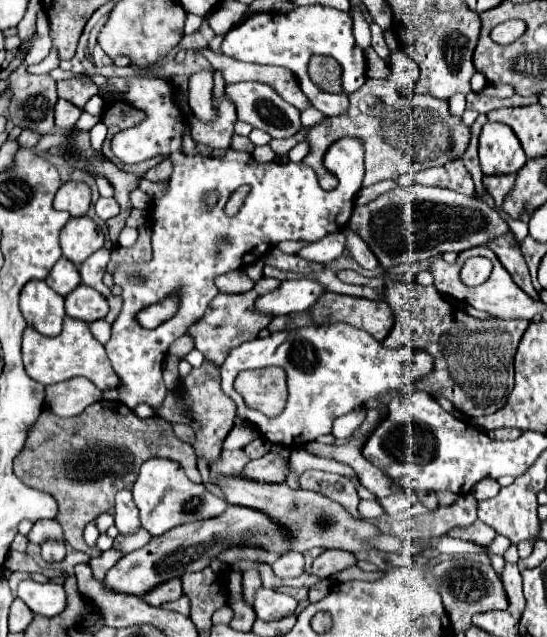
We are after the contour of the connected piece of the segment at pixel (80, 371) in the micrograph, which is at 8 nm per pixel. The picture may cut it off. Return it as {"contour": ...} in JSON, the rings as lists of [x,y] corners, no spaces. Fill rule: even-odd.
{"contour":[[[66,317],[64,329],[58,337],[44,337],[38,331],[26,327],[24,339],[22,339],[22,357],[24,357],[26,373],[42,385],[54,385],[54,383],[82,375],[90,379],[100,391],[118,387],[118,375],[114,375],[114,369],[110,367],[104,345],[94,339],[94,335],[88,329],[88,323],[80,319]]]}

